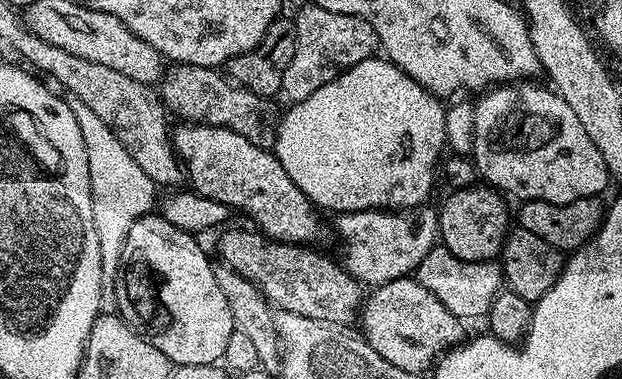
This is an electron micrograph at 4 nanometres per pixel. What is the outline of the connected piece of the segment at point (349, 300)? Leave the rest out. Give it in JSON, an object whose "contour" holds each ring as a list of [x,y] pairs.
{"contour":[[[228,226],[219,233],[219,259],[242,278],[254,282],[269,303],[281,312],[318,318],[325,324],[351,325],[362,307],[362,285],[336,261],[323,256],[312,246],[284,244],[267,239],[263,232]]]}

